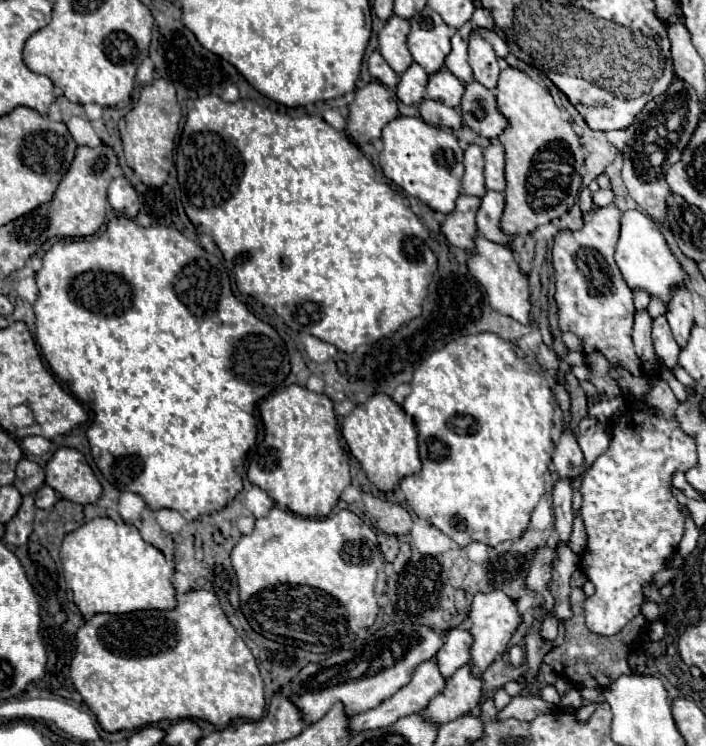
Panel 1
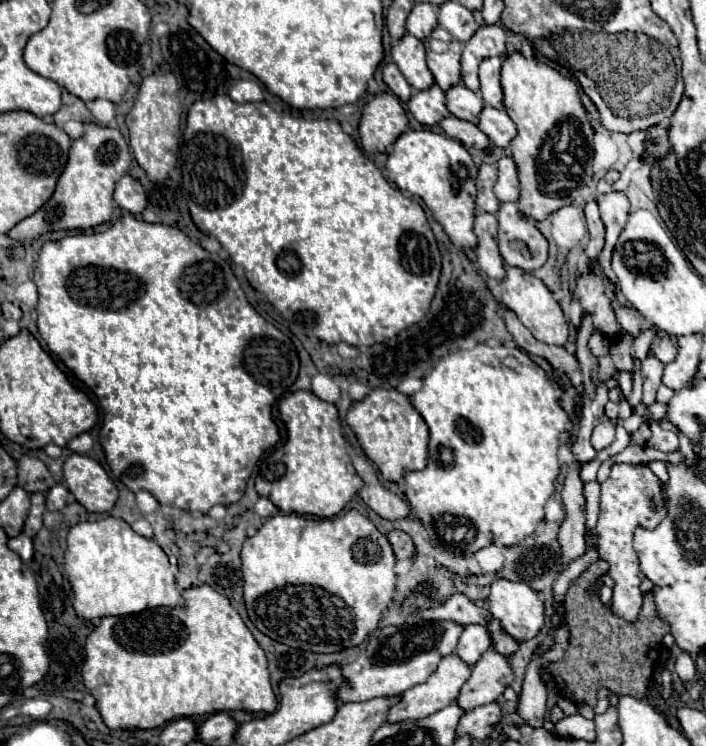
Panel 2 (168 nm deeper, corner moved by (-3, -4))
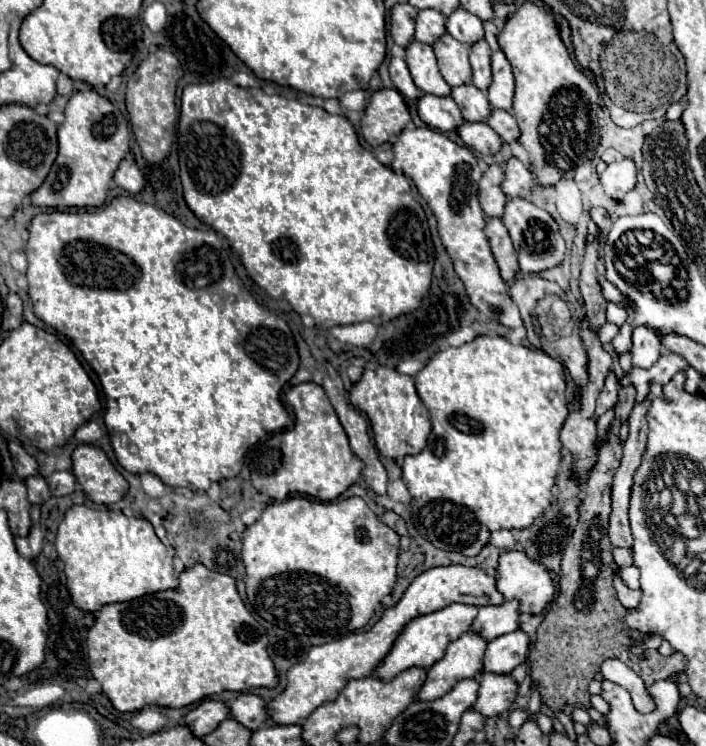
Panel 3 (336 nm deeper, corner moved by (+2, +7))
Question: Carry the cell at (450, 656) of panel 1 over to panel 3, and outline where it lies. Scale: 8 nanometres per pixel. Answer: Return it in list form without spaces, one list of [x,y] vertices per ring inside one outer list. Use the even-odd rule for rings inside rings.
[[[507,600],[499,606],[483,606],[471,626],[473,632],[481,634],[485,640],[495,640],[497,636],[515,632],[519,628],[519,600]]]

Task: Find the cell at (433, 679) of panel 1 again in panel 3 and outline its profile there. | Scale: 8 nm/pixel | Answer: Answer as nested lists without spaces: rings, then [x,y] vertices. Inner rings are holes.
[[[465,632],[447,646],[445,656],[429,668],[427,680],[419,690],[419,700],[435,700],[447,694],[459,680],[475,678],[483,670],[487,640],[475,632]]]

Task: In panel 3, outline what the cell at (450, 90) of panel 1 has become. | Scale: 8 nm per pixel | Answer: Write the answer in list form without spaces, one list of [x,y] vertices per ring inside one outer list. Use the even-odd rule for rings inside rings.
[[[473,84],[453,88],[451,98],[457,102],[467,122],[485,122],[487,116],[491,116],[491,104],[487,100],[487,94]]]

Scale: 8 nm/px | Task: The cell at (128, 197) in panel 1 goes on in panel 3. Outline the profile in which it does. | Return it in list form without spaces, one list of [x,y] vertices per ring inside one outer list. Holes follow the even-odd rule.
[[[131,154],[119,164],[113,180],[115,180],[123,190],[127,190],[129,194],[139,194],[139,192],[143,190],[143,184],[145,184],[145,178],[143,178],[141,170],[137,168],[137,164],[135,164],[135,160],[133,160]]]

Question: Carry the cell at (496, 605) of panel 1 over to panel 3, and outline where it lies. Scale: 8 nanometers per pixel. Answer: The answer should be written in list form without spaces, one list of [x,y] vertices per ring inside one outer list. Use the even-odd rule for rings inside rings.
[[[507,550],[497,566],[497,590],[505,600],[519,600],[521,612],[539,614],[555,594],[551,574],[525,552]]]

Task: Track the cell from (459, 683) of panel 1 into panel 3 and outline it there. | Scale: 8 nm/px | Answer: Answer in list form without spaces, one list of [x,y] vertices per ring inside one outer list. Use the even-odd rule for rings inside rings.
[[[523,630],[503,634],[489,642],[485,650],[485,668],[483,672],[507,674],[521,662],[525,662],[529,650],[529,636]]]

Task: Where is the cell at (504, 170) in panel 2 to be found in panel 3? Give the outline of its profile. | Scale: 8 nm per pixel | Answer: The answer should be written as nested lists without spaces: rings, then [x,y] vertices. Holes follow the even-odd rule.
[[[511,158],[505,164],[505,182],[501,184],[505,196],[507,198],[527,198],[533,186],[535,186],[533,174],[517,158]]]

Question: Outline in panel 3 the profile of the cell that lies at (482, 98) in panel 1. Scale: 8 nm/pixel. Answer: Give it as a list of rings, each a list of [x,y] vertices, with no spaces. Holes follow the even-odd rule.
[[[493,110],[487,124],[507,142],[507,144],[513,144],[519,140],[521,132],[519,132],[519,124],[517,120],[507,112],[507,110]]]

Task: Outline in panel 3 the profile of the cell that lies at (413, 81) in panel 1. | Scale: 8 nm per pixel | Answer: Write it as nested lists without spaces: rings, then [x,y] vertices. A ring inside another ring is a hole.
[[[423,94],[419,98],[419,118],[443,132],[455,132],[459,124],[465,122],[453,98],[439,98],[433,94]]]

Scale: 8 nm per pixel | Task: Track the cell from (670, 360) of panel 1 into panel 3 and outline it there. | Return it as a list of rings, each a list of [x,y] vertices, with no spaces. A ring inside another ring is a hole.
[[[633,328],[633,334],[631,334],[631,356],[633,356],[633,366],[639,366],[639,368],[651,368],[659,356],[661,356],[661,350],[663,350],[663,344],[661,340],[657,338],[657,334],[649,328]]]

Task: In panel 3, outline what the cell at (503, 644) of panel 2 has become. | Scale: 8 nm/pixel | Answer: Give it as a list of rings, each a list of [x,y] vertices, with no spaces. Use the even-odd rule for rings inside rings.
[[[451,564],[451,566],[439,566],[425,570],[419,574],[411,586],[405,590],[401,602],[393,608],[387,608],[381,620],[369,630],[369,632],[355,632],[345,638],[339,638],[329,644],[313,646],[307,654],[307,658],[299,664],[295,664],[287,672],[287,688],[281,696],[269,702],[269,716],[277,724],[301,724],[315,708],[321,704],[335,700],[337,692],[351,680],[351,678],[365,678],[371,676],[377,666],[383,662],[383,658],[389,654],[393,642],[401,634],[401,630],[417,616],[437,612],[453,602],[461,604],[473,604],[473,606],[487,606],[487,604],[501,604],[505,598],[497,590],[497,576],[487,574],[481,568],[467,568],[463,564]]]

